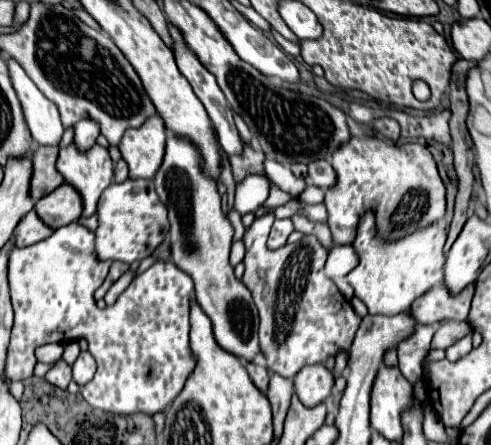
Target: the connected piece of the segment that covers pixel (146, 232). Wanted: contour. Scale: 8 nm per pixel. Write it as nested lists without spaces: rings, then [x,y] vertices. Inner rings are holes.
[[[126,180],[122,184],[110,184],[98,202],[98,228],[96,228],[96,254],[100,260],[120,260],[126,264],[132,264],[136,260],[144,260],[146,256],[154,254],[160,242],[166,240],[170,222],[168,222],[168,210],[166,206],[158,200],[158,194],[154,190],[152,180]]]

